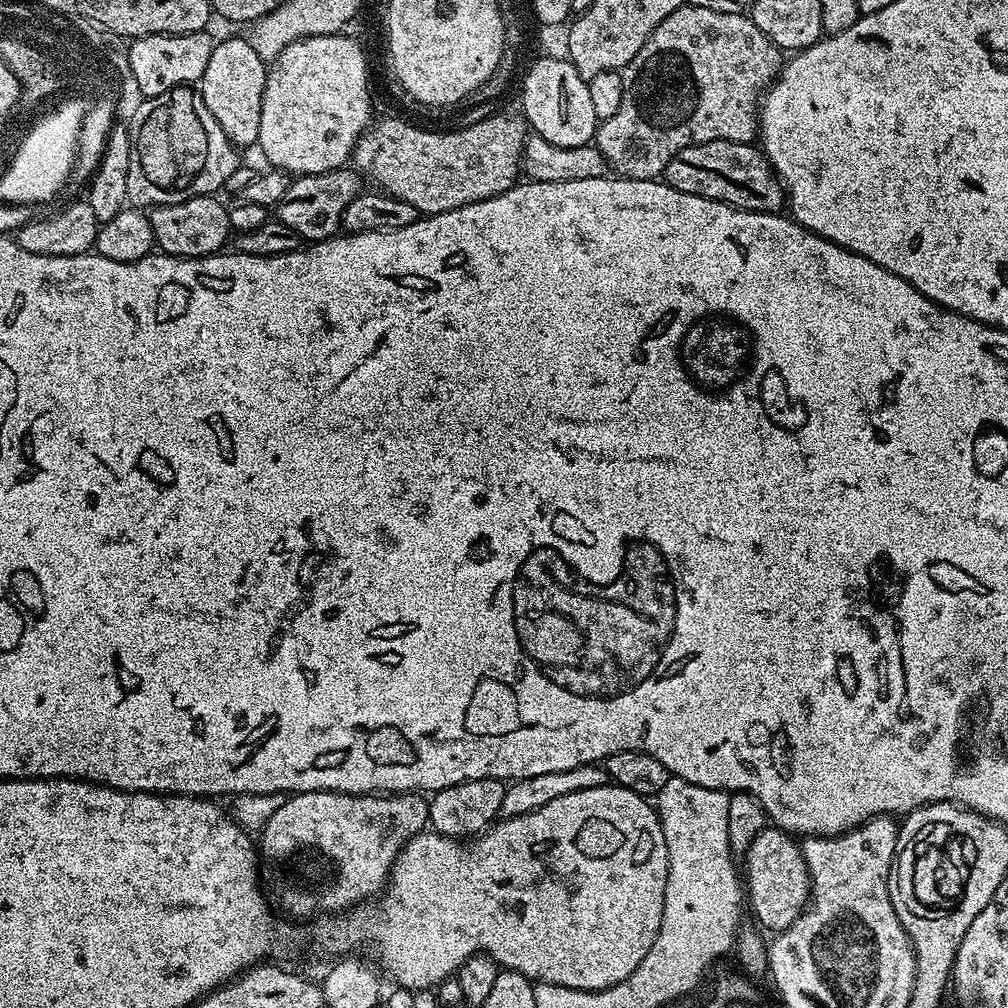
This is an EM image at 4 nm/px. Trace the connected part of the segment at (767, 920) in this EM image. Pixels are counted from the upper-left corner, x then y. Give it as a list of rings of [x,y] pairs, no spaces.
[[[766,826],[758,834],[758,838],[750,842],[750,850],[743,857],[742,872],[746,877],[747,903],[748,900],[752,903],[752,910],[761,924],[759,927],[769,928],[772,934],[785,932],[804,913],[810,903],[812,895],[810,874],[804,861],[803,847],[795,842],[797,843],[781,828]]]

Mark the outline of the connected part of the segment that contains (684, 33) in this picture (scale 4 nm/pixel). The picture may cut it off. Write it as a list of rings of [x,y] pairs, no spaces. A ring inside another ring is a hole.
[[[685,2],[681,8],[674,10],[674,14],[667,16],[654,29],[648,41],[642,46],[642,50],[638,50],[638,54],[634,54],[632,61],[622,70],[624,82],[627,85],[624,89],[622,106],[618,106],[618,114],[614,114],[614,118],[599,121],[594,137],[596,149],[608,159],[609,169],[613,173],[629,180],[654,180],[663,173],[670,158],[674,158],[674,154],[678,154],[690,146],[698,146],[715,140],[729,140],[743,144],[753,143],[758,136],[758,105],[766,89],[780,75],[782,67],[780,56],[782,56],[781,49],[772,44],[770,38],[766,38],[766,34],[762,34],[762,30],[758,30],[758,26],[754,26],[751,15],[744,13],[743,16],[740,12],[719,12],[718,9],[707,8],[704,4]]]

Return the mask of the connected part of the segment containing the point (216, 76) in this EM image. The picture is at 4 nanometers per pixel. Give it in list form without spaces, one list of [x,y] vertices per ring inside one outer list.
[[[232,36],[221,44],[220,41],[213,43],[210,62],[206,62],[206,70],[198,81],[198,91],[206,102],[206,110],[210,110],[214,118],[218,118],[218,126],[226,130],[226,138],[230,138],[230,142],[235,144],[237,149],[245,150],[244,148],[250,147],[251,144],[253,147],[258,141],[258,130],[262,126],[262,94],[266,90],[267,77],[265,60],[257,54],[254,46],[250,46],[247,38],[240,37],[239,40],[238,37]]]

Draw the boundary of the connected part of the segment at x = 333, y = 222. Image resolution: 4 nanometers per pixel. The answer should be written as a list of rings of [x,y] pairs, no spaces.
[[[352,166],[335,168],[322,174],[297,176],[293,179],[290,190],[286,190],[282,202],[276,204],[275,219],[290,226],[290,230],[294,230],[301,241],[328,240],[341,231],[346,206],[350,206],[350,202],[354,202],[354,198],[362,191],[360,183],[362,177]]]

